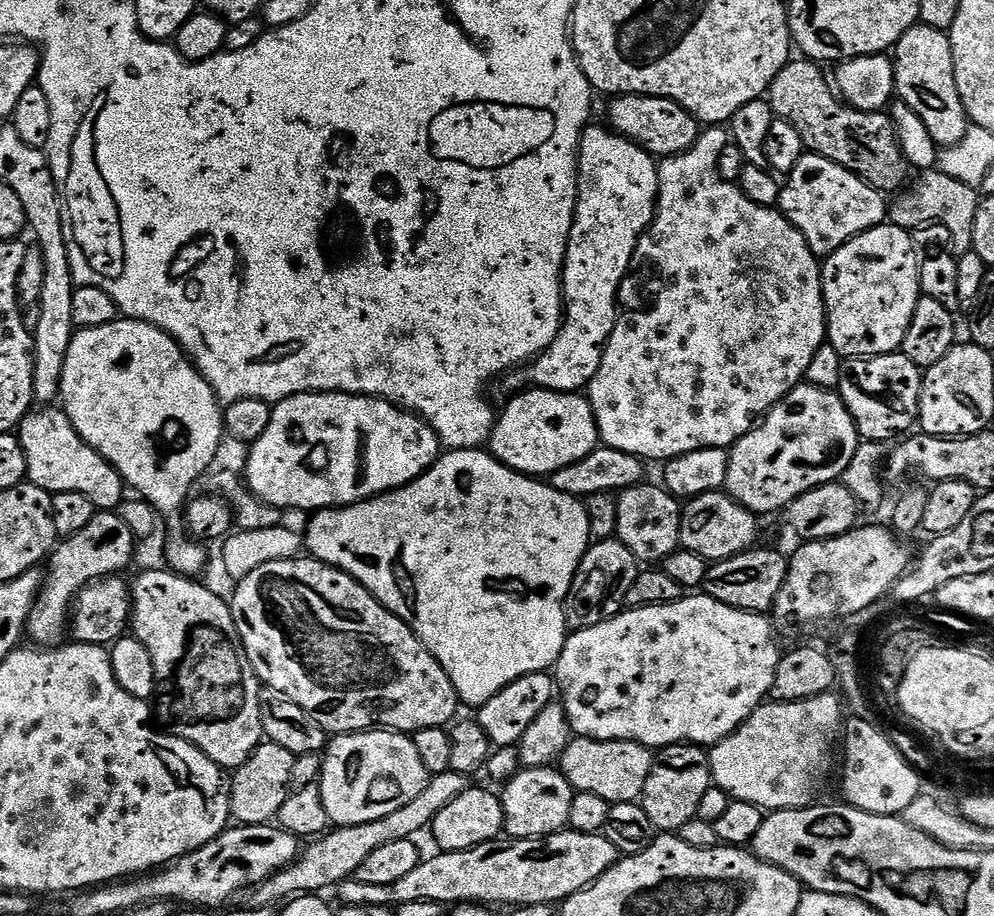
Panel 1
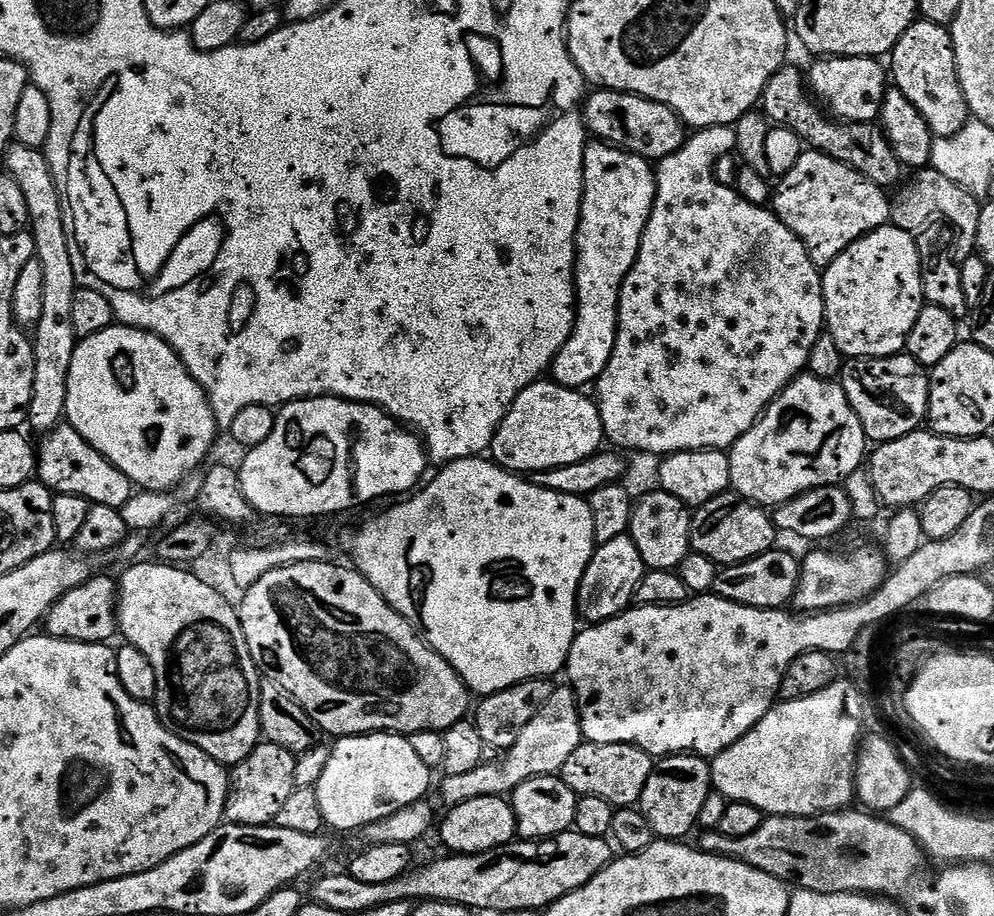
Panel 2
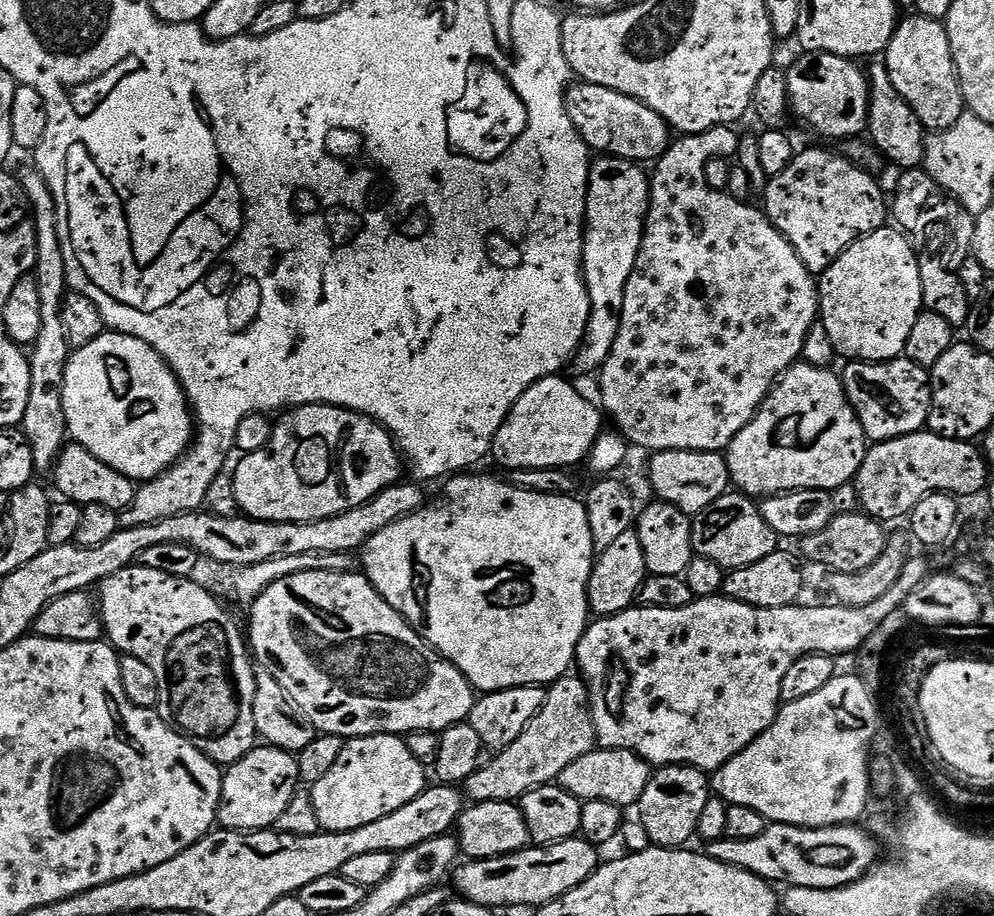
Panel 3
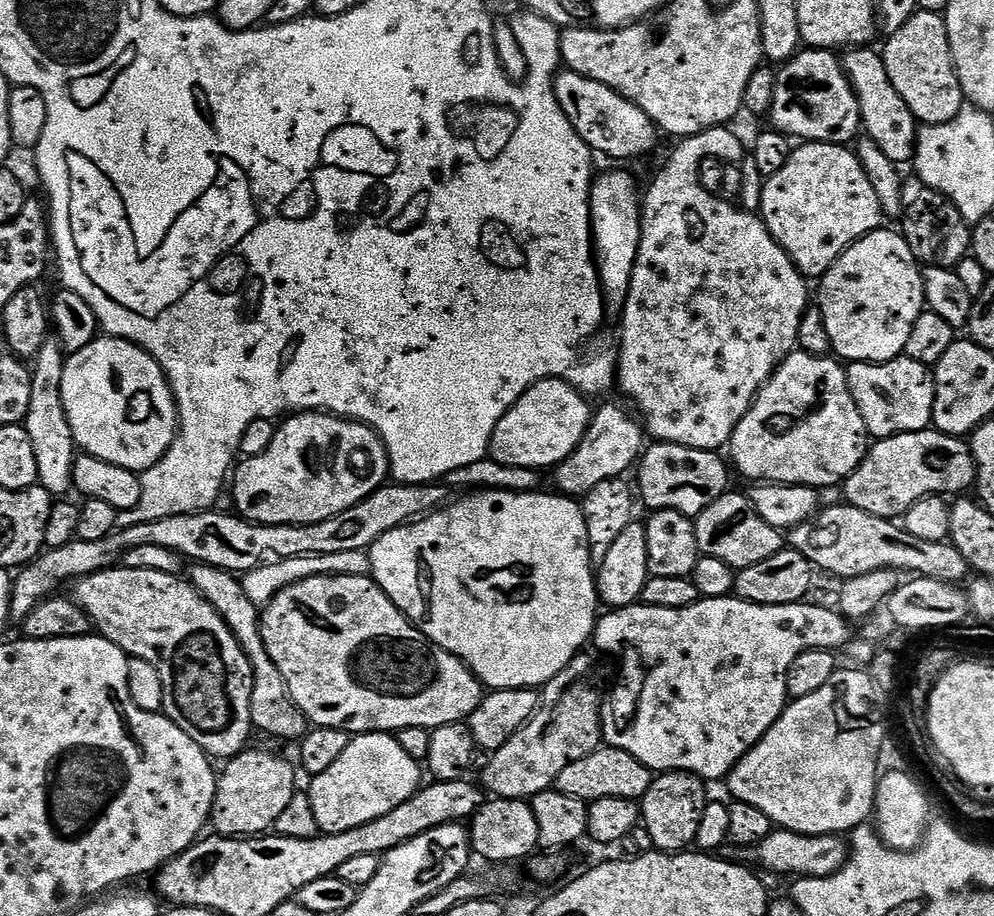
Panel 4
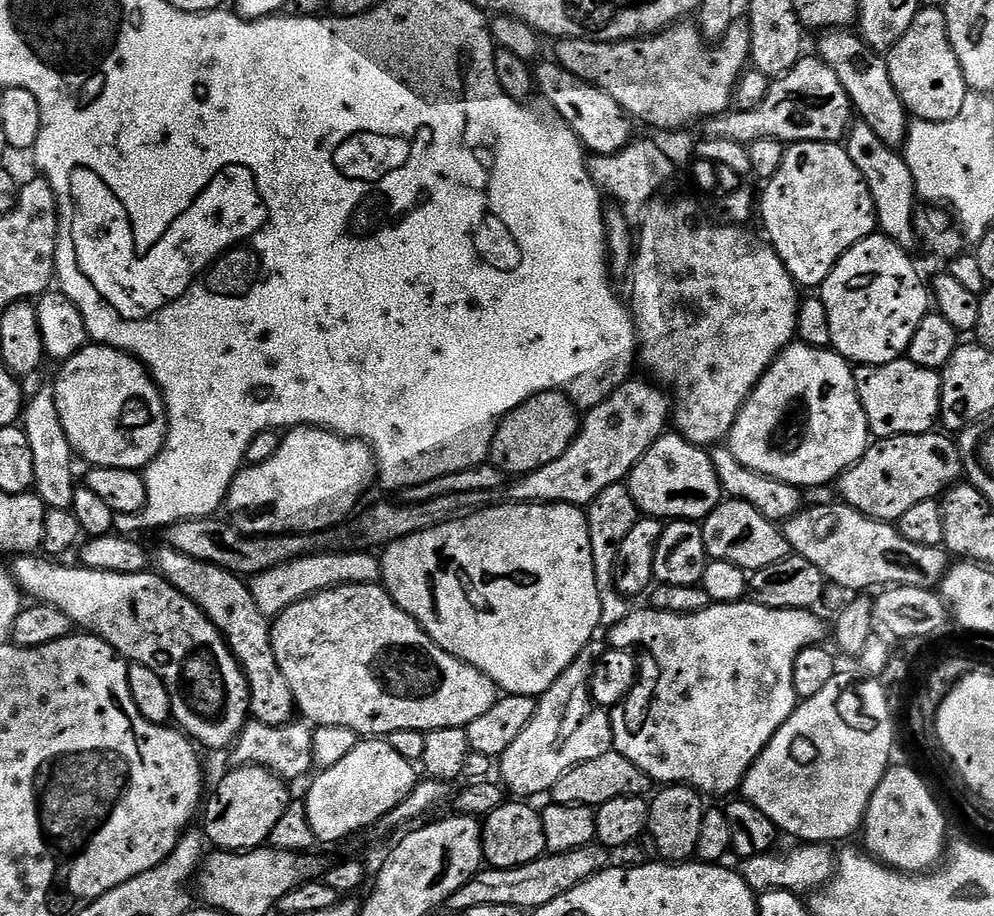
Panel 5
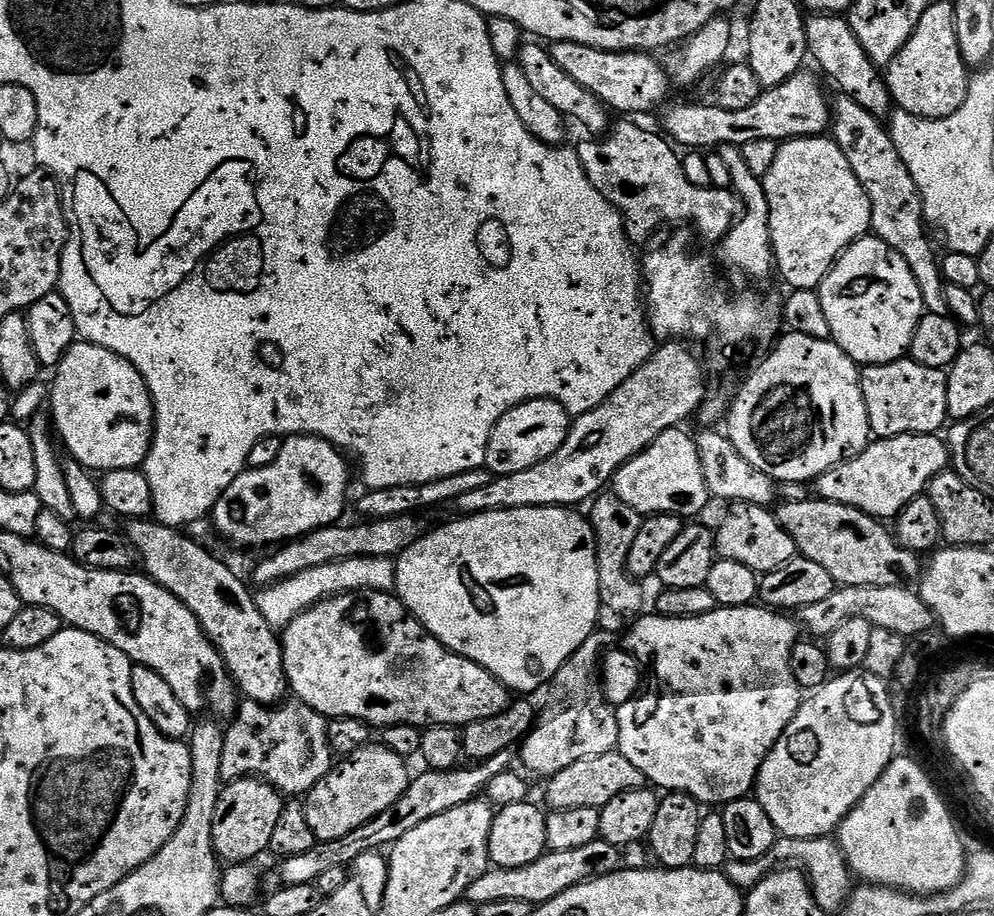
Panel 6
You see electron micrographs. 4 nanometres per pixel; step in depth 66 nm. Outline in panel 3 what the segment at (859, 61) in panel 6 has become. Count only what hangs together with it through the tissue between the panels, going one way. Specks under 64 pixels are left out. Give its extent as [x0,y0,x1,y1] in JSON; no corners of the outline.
[867,62,925,170]

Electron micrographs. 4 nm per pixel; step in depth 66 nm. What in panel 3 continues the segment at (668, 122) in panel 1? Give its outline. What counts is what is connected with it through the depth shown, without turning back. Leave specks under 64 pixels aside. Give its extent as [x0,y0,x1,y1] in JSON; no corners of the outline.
[564,82,674,162]

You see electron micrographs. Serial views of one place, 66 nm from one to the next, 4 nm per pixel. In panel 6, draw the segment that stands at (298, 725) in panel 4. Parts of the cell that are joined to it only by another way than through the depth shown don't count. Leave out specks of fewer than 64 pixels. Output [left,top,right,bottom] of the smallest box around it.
[126,518,289,706]

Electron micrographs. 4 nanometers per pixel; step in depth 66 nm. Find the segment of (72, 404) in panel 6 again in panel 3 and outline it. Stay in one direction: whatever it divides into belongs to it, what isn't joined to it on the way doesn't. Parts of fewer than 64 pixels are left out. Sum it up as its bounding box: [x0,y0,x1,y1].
[62,330,194,482]

